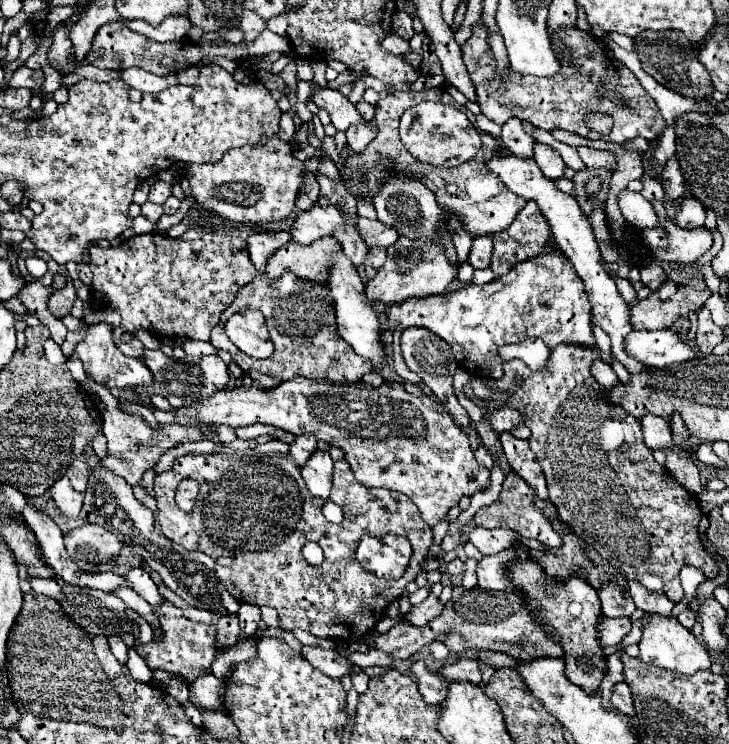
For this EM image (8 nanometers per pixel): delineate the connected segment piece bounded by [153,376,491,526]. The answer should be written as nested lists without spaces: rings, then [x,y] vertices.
[[[297,376],[273,390],[217,390],[207,402],[193,402],[193,406],[173,408],[169,412],[153,408],[153,414],[161,424],[229,424],[237,428],[261,422],[297,436],[313,434],[317,440],[325,440],[345,452],[355,480],[363,486],[381,486],[409,496],[429,526],[443,520],[449,508],[457,506],[463,496],[473,496],[489,488],[489,468],[475,460],[467,436],[453,422],[445,406],[427,394],[409,394],[399,382],[375,388],[365,386],[365,382],[331,384]]]

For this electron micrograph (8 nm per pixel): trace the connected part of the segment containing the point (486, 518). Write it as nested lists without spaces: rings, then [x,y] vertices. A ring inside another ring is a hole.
[[[509,472],[505,482],[503,482],[503,488],[501,488],[501,496],[497,502],[493,502],[491,506],[479,510],[475,514],[475,524],[477,526],[483,526],[483,528],[499,528],[499,526],[507,526],[515,532],[519,532],[523,538],[535,538],[539,542],[543,542],[545,546],[549,548],[559,548],[561,546],[561,538],[559,534],[555,534],[555,530],[551,528],[551,522],[549,518],[543,514],[541,508],[535,506],[533,502],[535,494],[533,494],[533,488],[515,472]]]

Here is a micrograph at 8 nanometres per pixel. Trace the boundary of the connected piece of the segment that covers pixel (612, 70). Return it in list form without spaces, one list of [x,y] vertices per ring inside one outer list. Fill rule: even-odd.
[[[479,24],[473,28],[471,40],[463,44],[463,60],[471,76],[471,82],[475,86],[477,104],[481,106],[483,116],[503,126],[511,116],[521,114],[521,120],[527,120],[543,130],[563,128],[563,130],[593,138],[593,132],[585,124],[585,118],[593,112],[603,112],[603,114],[613,116],[617,126],[613,126],[611,134],[597,134],[597,138],[605,138],[619,144],[637,136],[651,142],[651,138],[663,132],[665,120],[659,114],[659,108],[655,106],[653,98],[643,90],[643,86],[639,84],[639,80],[633,76],[631,70],[627,70],[621,62],[617,66],[613,52],[597,36],[583,32],[579,28],[567,28],[559,32],[557,38],[563,40],[575,52],[573,64],[569,60],[561,60],[559,74],[551,78],[535,78],[535,76],[519,76],[507,70],[503,76],[499,76],[495,74],[495,58],[487,44],[487,30],[481,28]],[[599,82],[603,82],[607,90],[619,92],[625,106],[617,106],[609,98],[603,98],[597,92]]]

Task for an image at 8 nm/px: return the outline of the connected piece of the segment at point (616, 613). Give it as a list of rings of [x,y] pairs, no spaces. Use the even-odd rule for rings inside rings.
[[[609,582],[599,590],[601,598],[601,608],[603,614],[609,618],[619,618],[619,616],[631,616],[635,612],[635,602],[631,602],[631,596],[623,592],[615,582]]]

